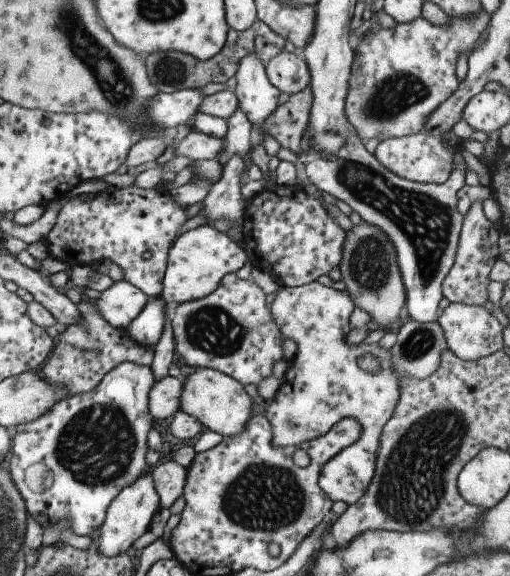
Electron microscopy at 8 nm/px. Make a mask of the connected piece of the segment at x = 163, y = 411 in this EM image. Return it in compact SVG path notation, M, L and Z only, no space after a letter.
M167 376L161 381L155 381L147 399L149 415L154 420L171 417L179 409L179 395L183 395L181 380Z

